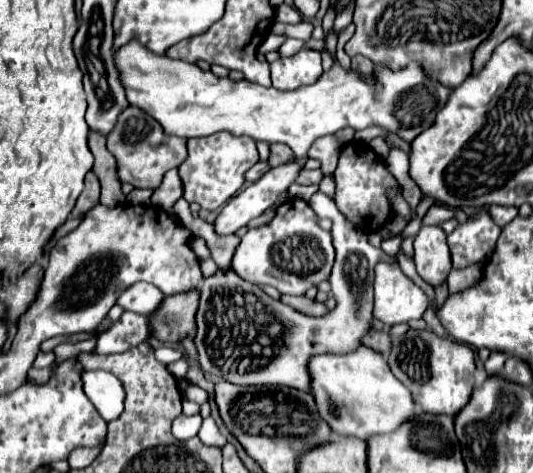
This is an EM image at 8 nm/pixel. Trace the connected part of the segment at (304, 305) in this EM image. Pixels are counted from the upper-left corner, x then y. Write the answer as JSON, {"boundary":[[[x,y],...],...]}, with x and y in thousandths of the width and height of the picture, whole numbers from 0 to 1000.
{"boundary":[[[533,622],[533,626],[525,626],[525,634],[540,647],[548,647],[548,651],[555,651],[567,664],[578,664],[578,668],[604,668],[615,655],[604,638],[582,634],[574,626],[540,626],[540,622]]]}

